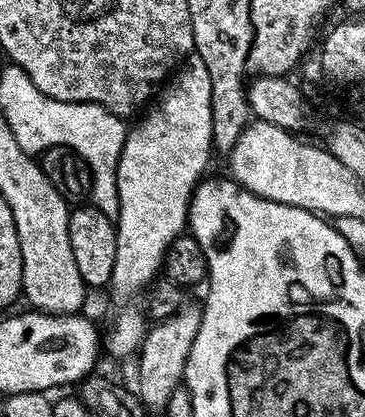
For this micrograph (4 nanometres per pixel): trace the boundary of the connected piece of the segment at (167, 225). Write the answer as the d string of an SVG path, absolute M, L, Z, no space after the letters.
M196 51L189 54L184 61L181 62L179 68L168 78L167 84L164 86L165 94L161 97L161 102L138 123L137 126L130 128L125 135L125 145L121 148L121 158L117 164L117 194L119 195L119 215L115 218L117 227L116 233L116 253L115 266L109 280L107 292L109 292L109 311L113 317L113 322L109 325L109 330L104 330L103 345L110 349L111 352L117 353L122 349L125 353L136 354L140 350L141 343L145 339L147 332L147 317L144 312L137 310L137 305L133 301L140 292L140 295L158 278L165 264L165 254L174 240L187 229L189 219L189 202L193 200L193 190L197 187L197 182L202 180L205 168L209 165L209 153L214 152L213 148L213 116L211 115L211 75L207 75L207 63L203 63L203 59Z

